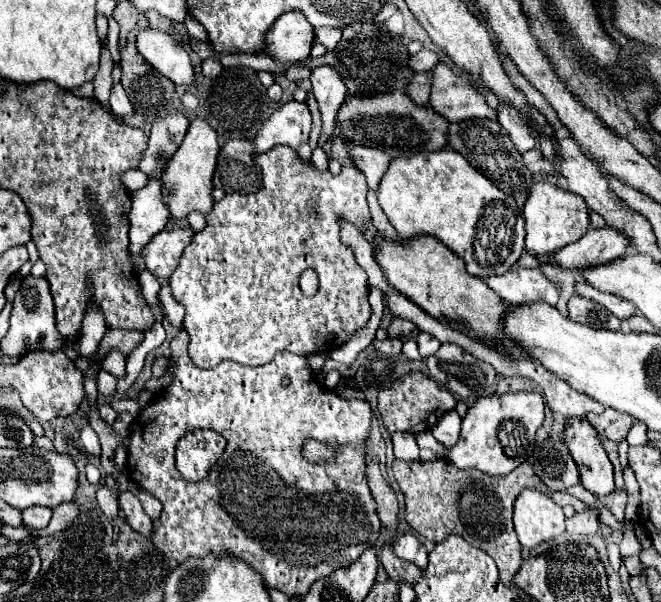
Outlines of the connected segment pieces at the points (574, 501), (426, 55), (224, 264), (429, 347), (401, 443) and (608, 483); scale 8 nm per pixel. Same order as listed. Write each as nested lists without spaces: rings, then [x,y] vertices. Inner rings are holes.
[[[566,491],[553,493],[553,500],[561,507],[566,505],[574,506],[574,510],[582,510],[582,508],[588,508],[584,502],[580,502],[576,496],[571,496]]]
[[[422,48],[416,56],[412,56],[410,68],[412,68],[414,72],[426,72],[426,70],[432,70],[438,62],[440,62],[438,52],[428,50],[428,48]]]
[[[276,146],[270,148],[268,152],[256,156],[256,164],[262,168],[262,188],[254,194],[226,194],[220,202],[216,202],[214,210],[206,216],[206,228],[202,232],[196,232],[192,236],[192,242],[184,248],[182,258],[178,268],[174,270],[174,274],[170,276],[170,286],[172,286],[172,294],[178,302],[184,304],[186,308],[186,316],[184,316],[184,328],[190,334],[190,358],[194,360],[196,366],[200,368],[214,368],[224,360],[234,360],[238,364],[244,366],[262,366],[268,364],[276,352],[294,352],[300,356],[310,356],[316,352],[330,352],[334,348],[340,348],[356,330],[360,330],[368,318],[370,318],[370,304],[368,304],[368,278],[366,272],[358,266],[352,250],[348,246],[344,246],[340,242],[340,226],[338,226],[338,218],[346,218],[348,222],[352,222],[354,226],[358,226],[360,230],[368,230],[370,228],[370,212],[368,212],[368,204],[366,204],[366,180],[364,174],[360,170],[356,170],[354,166],[344,166],[342,172],[338,176],[332,176],[328,170],[320,172],[314,168],[314,164],[304,164],[296,152],[288,146]],[[304,268],[314,268],[320,276],[320,288],[314,296],[304,296],[300,286],[298,286],[298,278],[302,274]]]
[[[420,332],[418,338],[416,338],[416,342],[418,342],[418,350],[420,350],[422,358],[428,358],[428,356],[436,354],[436,350],[442,346],[442,344],[440,344],[432,334],[428,334],[428,332]]]
[[[396,432],[392,434],[392,442],[394,442],[394,456],[398,460],[420,460],[418,456],[418,444],[416,444],[416,436],[408,434],[408,432]]]
[[[576,418],[566,420],[564,438],[574,462],[578,464],[582,486],[598,496],[610,494],[614,490],[612,464],[598,432],[588,424],[586,418]]]

